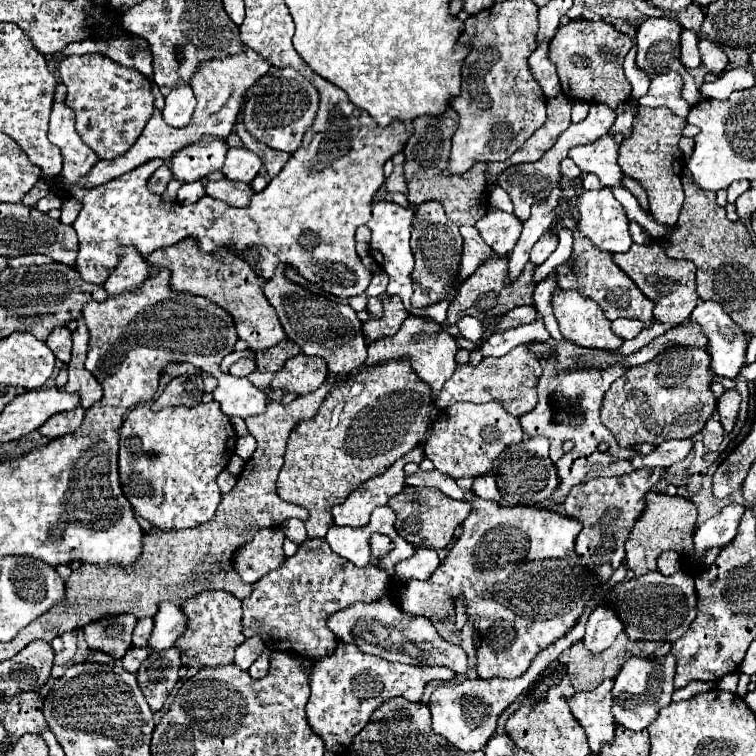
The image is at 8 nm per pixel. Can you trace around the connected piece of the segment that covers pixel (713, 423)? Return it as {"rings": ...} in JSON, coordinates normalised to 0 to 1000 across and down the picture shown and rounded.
{"rings":[[[944,548],[944,550],[934,558],[934,563],[931,563],[931,569],[929,569],[929,585],[931,585],[931,590],[934,590],[937,595],[947,598],[950,590],[955,587],[955,582],[958,582],[958,566],[955,566],[955,561],[952,561],[952,556],[950,556],[950,548]]]}

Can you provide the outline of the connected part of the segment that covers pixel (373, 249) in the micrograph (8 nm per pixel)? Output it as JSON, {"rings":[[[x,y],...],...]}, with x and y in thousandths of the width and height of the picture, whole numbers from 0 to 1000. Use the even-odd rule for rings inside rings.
{"rings":[[[495,267],[492,270],[492,288],[484,296],[492,307],[492,317],[489,317],[489,336],[492,341],[511,357],[511,362],[516,365],[516,376],[513,376],[513,389],[526,389],[537,405],[537,410],[548,410],[542,402],[542,392],[545,392],[545,354],[548,354],[548,339],[542,331],[542,294],[545,294],[548,278],[545,275],[534,275],[524,267]]]}

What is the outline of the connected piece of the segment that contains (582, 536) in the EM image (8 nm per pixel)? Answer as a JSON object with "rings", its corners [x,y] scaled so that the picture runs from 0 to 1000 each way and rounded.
{"rings":[[[847,619],[817,632],[786,632],[759,643],[749,656],[749,683],[765,685],[772,693],[762,714],[765,743],[783,754],[791,767],[807,767],[807,762],[825,743],[828,712],[833,709],[839,690],[854,672],[854,653],[876,635],[878,627],[881,619]]]}

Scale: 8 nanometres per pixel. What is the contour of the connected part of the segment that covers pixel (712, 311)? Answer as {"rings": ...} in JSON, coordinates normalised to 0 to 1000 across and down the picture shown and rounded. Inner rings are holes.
{"rings":[[[926,397],[913,421],[921,423],[926,429],[929,439],[937,444],[937,466],[942,471],[942,492],[947,497],[971,503],[987,481],[987,463],[989,463],[989,452],[992,452],[989,442],[981,439],[981,434],[976,434],[974,426],[963,421],[963,415],[955,410],[955,405],[950,399],[942,399],[942,397]]]}

